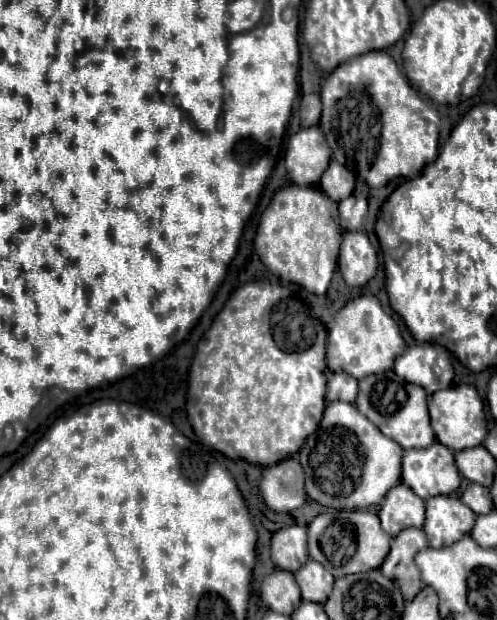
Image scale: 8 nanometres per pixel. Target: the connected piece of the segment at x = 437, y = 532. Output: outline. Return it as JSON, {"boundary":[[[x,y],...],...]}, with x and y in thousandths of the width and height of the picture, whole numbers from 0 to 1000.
{"boundary":[[[877,798],[857,805],[853,856],[865,882],[897,882],[942,863],[958,831],[918,798]]]}

